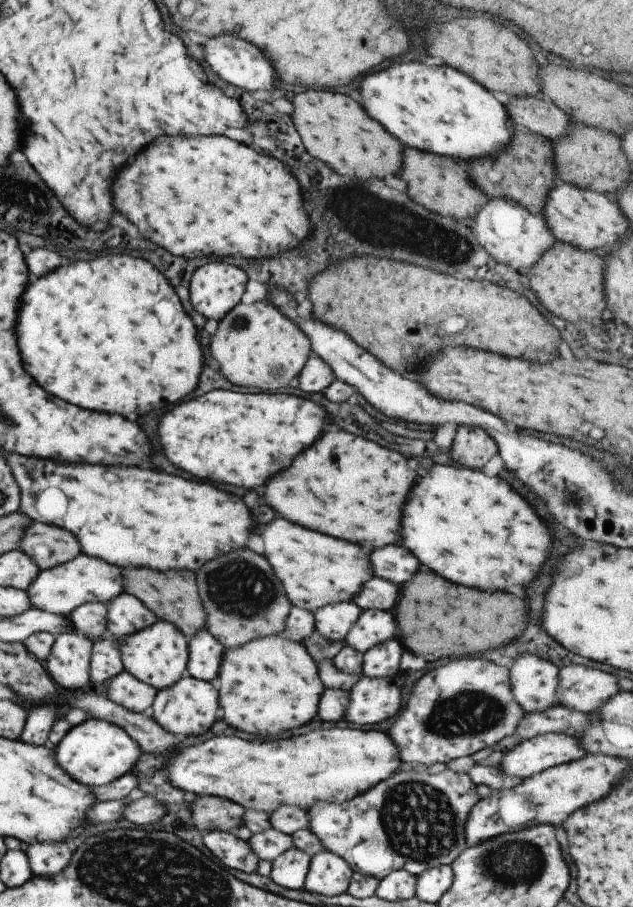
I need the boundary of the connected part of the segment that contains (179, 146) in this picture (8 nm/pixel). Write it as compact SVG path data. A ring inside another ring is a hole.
M159 136L149 150L145 148L115 178L113 206L121 216L137 226L145 238L163 246L173 256L271 258L299 246L301 240L305 240L309 232L309 218L305 220L301 192L297 180L289 176L287 168L279 160L257 154L255 150L223 136Z

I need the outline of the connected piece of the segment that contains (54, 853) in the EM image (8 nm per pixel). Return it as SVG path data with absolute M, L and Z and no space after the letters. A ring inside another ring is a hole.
M31 843L25 854L30 871L40 877L59 874L72 856L67 846L59 843Z

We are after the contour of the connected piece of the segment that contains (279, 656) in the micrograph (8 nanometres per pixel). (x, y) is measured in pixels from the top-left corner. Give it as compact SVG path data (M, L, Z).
M279 635L256 638L236 649L225 649L214 681L219 692L219 714L223 714L223 720L229 726L253 736L277 736L285 730L289 732L307 724L315 716L321 693L324 692L316 664L301 643Z

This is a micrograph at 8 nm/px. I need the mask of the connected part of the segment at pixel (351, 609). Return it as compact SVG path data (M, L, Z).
M353 601L322 606L313 613L314 628L327 640L343 642L361 611Z

